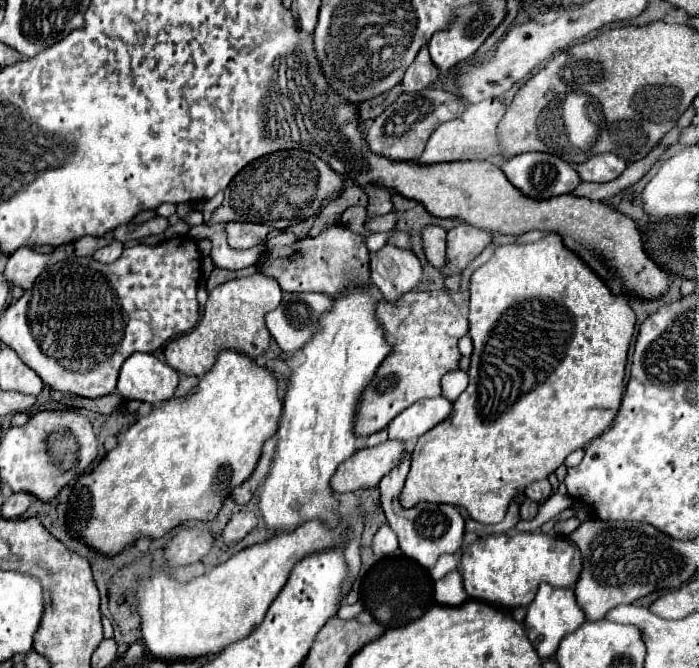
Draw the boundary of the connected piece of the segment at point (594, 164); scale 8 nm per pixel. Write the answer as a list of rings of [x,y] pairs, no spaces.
[[[600,153],[600,155],[592,155],[590,159],[574,167],[582,181],[608,183],[624,173],[626,163],[616,153]]]

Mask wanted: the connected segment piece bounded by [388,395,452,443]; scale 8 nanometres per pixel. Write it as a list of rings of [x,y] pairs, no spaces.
[[[432,397],[432,399],[420,399],[412,403],[408,409],[404,409],[394,421],[388,425],[390,439],[398,441],[414,441],[438,423],[442,423],[452,413],[452,401],[446,397]]]

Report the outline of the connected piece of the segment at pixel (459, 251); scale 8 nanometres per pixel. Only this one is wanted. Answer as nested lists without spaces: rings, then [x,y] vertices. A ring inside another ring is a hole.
[[[458,223],[448,231],[446,237],[446,255],[448,261],[442,267],[444,275],[458,275],[462,273],[468,263],[490,243],[492,235],[484,229],[472,227],[468,223]]]

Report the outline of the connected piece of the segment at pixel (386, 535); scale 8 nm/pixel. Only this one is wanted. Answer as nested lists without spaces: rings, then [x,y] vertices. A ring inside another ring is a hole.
[[[382,525],[378,529],[378,533],[374,535],[372,551],[376,555],[392,555],[392,553],[398,551],[398,537],[396,537],[396,533],[388,525]]]

